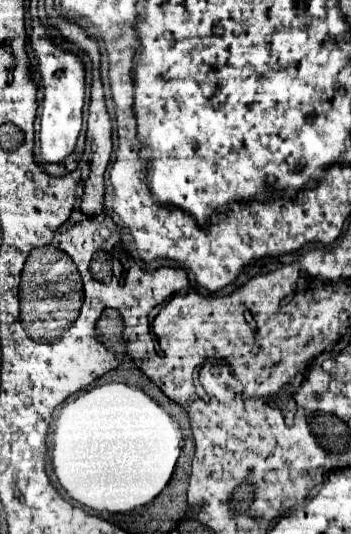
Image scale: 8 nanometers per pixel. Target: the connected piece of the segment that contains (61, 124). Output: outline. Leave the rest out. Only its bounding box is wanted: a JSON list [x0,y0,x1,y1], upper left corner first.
[31,25,85,163]

